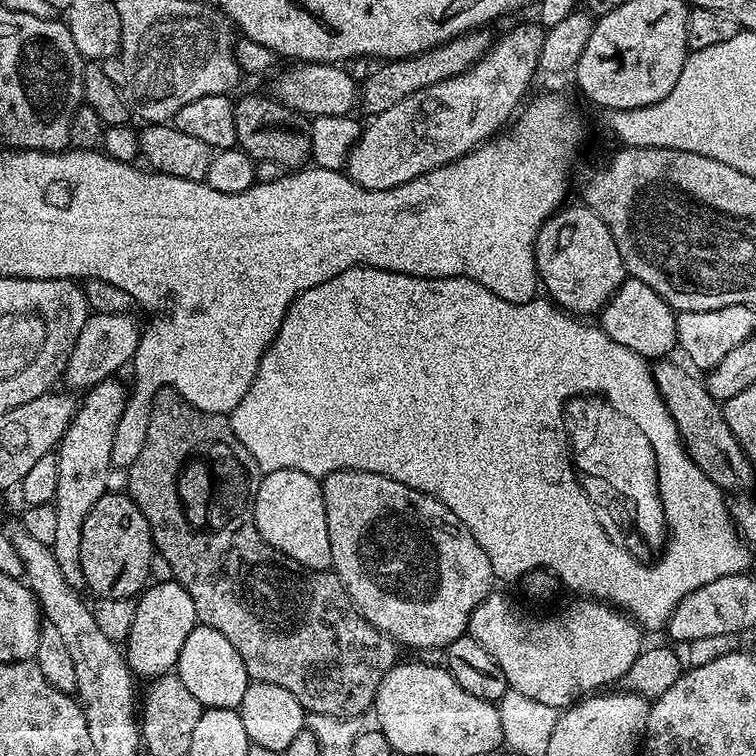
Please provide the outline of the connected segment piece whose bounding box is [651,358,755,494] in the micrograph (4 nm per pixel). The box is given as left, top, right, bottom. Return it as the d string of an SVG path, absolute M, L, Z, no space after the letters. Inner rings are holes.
M664 358L653 363L651 369L662 400L670 410L670 418L674 418L674 424L678 426L684 449L698 468L720 489L730 494L749 491L754 482L755 465L744 453L742 446L738 446L738 438L734 438L730 426L726 426L721 401L715 400L707 383L701 377L699 380L695 371L681 364L675 364L672 358Z

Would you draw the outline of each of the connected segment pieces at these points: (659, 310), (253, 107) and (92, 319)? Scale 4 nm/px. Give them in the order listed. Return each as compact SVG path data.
M628 278L600 309L598 326L606 335L614 338L618 346L626 346L626 350L634 350L634 354L643 356L649 362L656 362L667 357L671 348L677 347L676 318L677 313L667 300L650 290L650 286L641 280Z
M244 96L235 101L236 143L257 162L278 162L278 166L286 170L299 170L312 158L311 123L299 112L281 104L279 99L269 96Z
M92 312L88 317L86 326L82 328L82 334L78 336L78 342L74 344L74 350L64 367L62 384L65 389L87 390L95 384L101 384L103 380L115 377L120 367L127 365L132 355L138 350L141 329L136 329L133 317L128 314L98 314Z

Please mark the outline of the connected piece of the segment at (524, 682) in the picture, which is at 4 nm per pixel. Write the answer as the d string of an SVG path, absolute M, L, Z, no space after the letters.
M500 590L480 603L468 623L467 635L472 636L502 666L502 674L506 674L509 689L518 694L524 694L536 702L559 710L571 708L573 704L599 693L607 684L615 685L634 666L640 656L642 629L631 616L611 603L591 598L576 598L573 604L565 606L561 612L552 612L549 616L535 616L524 608L519 608L508 596L503 596Z

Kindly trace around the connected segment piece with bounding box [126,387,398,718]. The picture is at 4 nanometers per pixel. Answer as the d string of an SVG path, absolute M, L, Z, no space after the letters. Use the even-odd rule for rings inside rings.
M161 388L152 397L150 407L152 413L150 414L150 426L146 430L146 442L131 468L127 469L128 488L126 487L126 492L138 506L138 510L142 510L146 522L152 527L152 543L155 551L162 558L166 558L166 562L170 562L173 580L183 586L186 594L190 594L190 598L194 602L197 621L203 627L218 630L218 634L223 634L229 640L230 646L234 646L234 650L238 650L238 658L242 658L242 666L246 666L249 681L266 682L270 686L282 686L282 690L286 690L289 694L294 694L294 698L298 698L298 702L308 714L330 714L345 718L363 717L363 712L367 708L369 711L376 703L376 691L382 678L398 663L396 641L391 640L384 632L380 632L365 616L360 614L356 609L356 604L350 598L346 586L335 572L323 568L303 568L289 556L274 551L262 538L262 534L258 534L254 506L262 473L258 462L254 462L250 450L246 450L246 446L242 446L242 442L238 442L231 423L224 416L199 412L190 402L182 399L175 388Z

